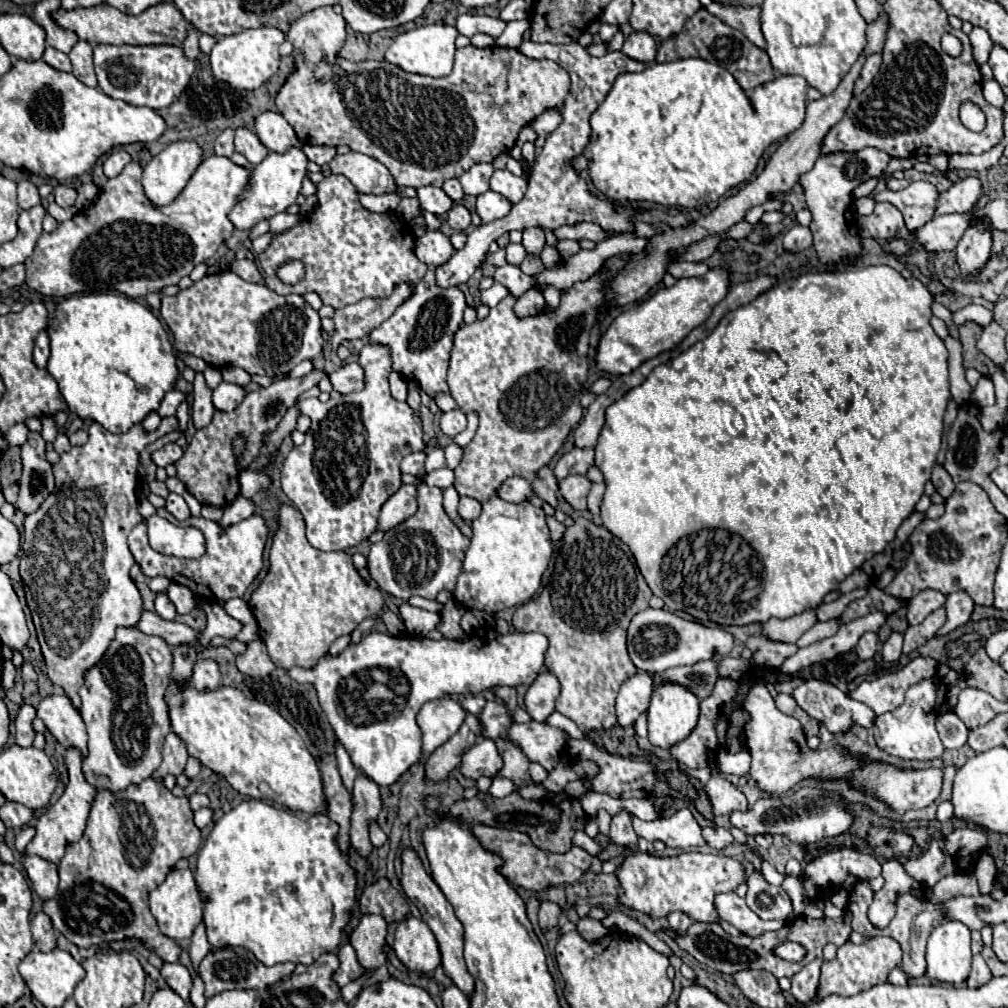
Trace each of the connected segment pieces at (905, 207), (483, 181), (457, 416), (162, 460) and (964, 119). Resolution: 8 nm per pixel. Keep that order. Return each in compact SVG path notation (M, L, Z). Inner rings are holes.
M915 181L903 191L885 189L879 195L875 195L875 201L887 201L903 213L909 233L917 231L935 217L937 199L939 199L939 191L929 181Z
M477 163L473 165L467 173L461 175L461 185L467 195L481 195L489 189L489 179L493 175L493 165L491 163Z
M457 409L447 411L447 413L443 413L441 419L439 419L439 427L441 427L441 431L443 431L445 435L455 437L457 433L461 433L461 431L467 427L467 417L465 417L465 413L461 413L461 411L457 411Z
M167 443L163 449L159 449L159 451L155 451L153 455L151 455L151 459L153 459L153 463L157 465L157 467L167 467L167 465L171 465L171 463L177 463L177 459L183 455L183 449L177 445L177 443Z
M973 102L961 105L959 119L967 129L985 129L985 115Z

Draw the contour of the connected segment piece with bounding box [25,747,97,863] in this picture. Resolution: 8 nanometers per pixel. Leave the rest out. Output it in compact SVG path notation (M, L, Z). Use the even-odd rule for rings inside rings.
M67 749L67 755L65 755L65 765L67 765L67 771L69 771L69 783L65 787L65 793L59 797L59 801L47 809L45 815L41 815L37 819L37 835L29 841L27 849L25 849L25 855L37 855L45 861L51 861L51 863L59 863L61 857L65 855L65 849L69 843L75 843L81 839L83 831L85 831L85 823L87 823L87 817L89 817L89 809L91 809L91 803L95 799L95 787L89 785L83 777L83 771L81 771L81 755L77 749Z

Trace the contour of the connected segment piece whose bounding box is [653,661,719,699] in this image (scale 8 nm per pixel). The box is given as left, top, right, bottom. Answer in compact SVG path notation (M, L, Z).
M699 661L695 665L673 667L665 673L657 673L653 679L655 683L661 683L661 679L677 679L677 683L685 683L685 687L689 687L699 699L703 699L705 695L709 695L709 691L713 691L713 683L719 679L719 675L715 661Z

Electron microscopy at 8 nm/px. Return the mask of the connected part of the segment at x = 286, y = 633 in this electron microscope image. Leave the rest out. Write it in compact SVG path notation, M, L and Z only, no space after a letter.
M281 505L277 519L279 519L279 527L273 535L273 545L269 551L269 571L259 583L259 587L251 593L249 607L253 617L257 619L259 637L265 643L271 661L281 669L291 669L293 665L311 669L317 665L317 661L325 655L325 651L337 637L353 633L357 625L367 617L377 619L385 609L385 599L379 589L369 587L359 577L357 569L351 563L349 553L345 551L325 553L309 545L305 537L305 521L295 507Z

